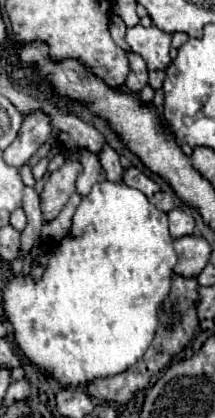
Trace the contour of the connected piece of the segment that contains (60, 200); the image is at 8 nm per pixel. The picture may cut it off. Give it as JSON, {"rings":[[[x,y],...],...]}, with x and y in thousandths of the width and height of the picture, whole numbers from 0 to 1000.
{"rings":[[[307,385],[270,409],[223,419],[205,452],[186,462],[186,500],[214,533],[270,519],[288,495],[316,486],[326,467],[353,457],[344,433],[363,414],[372,414],[372,390]]]}

